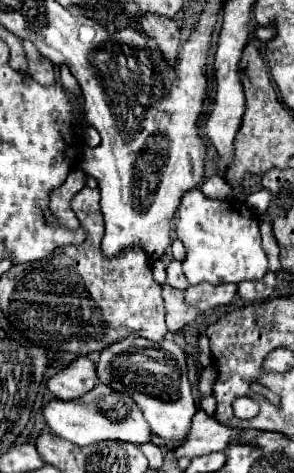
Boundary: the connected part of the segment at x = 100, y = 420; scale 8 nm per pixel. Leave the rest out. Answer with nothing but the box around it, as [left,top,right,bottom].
[42,383,152,445]

